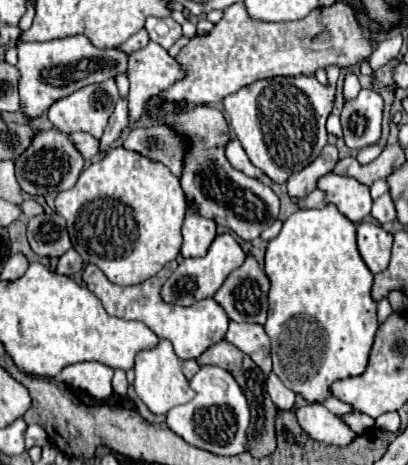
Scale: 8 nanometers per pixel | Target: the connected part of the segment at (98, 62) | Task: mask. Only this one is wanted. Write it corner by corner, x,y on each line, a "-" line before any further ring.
68,36
60,40
48,42
18,42
18,64
20,80
18,80
18,94
20,94
20,108
27,119
34,120
56,100
70,96
72,92
80,90
88,84
98,84
108,78
116,78
116,74
126,74
128,56
116,48
100,50
90,44
86,36

